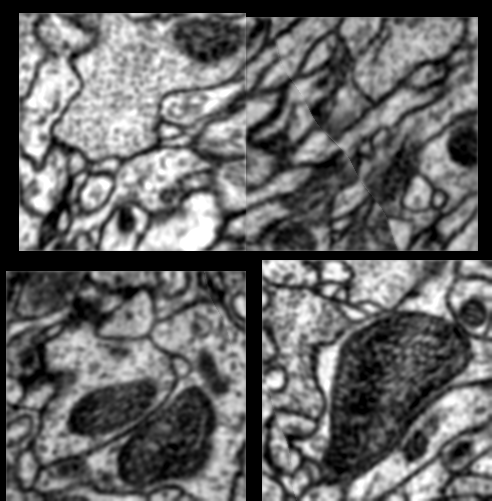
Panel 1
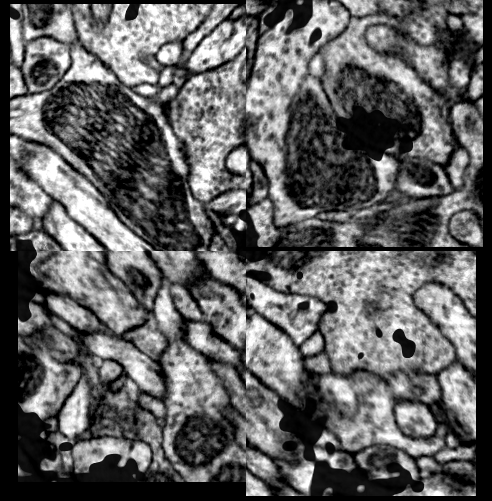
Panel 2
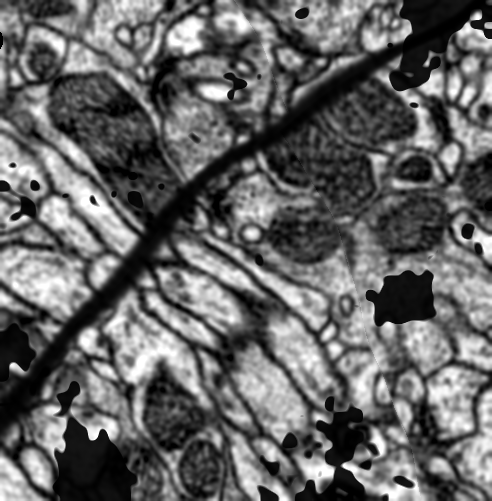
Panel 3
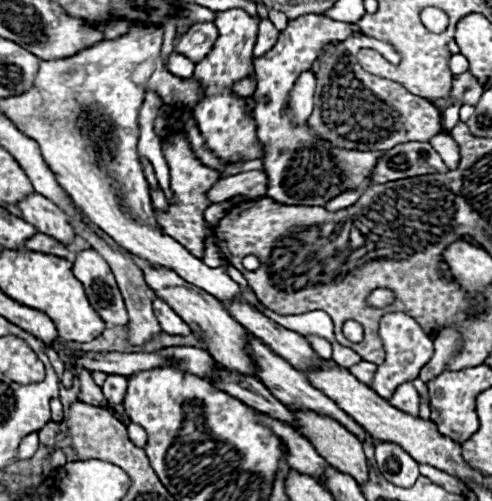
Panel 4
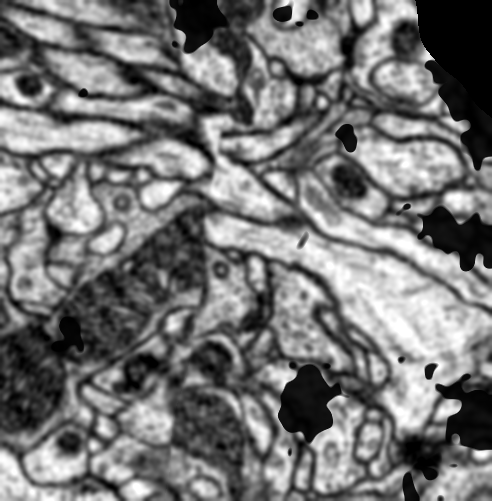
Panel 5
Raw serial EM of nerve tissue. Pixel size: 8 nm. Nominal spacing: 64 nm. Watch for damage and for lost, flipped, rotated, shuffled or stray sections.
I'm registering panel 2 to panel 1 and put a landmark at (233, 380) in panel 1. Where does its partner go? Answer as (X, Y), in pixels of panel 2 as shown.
(270, 93)

